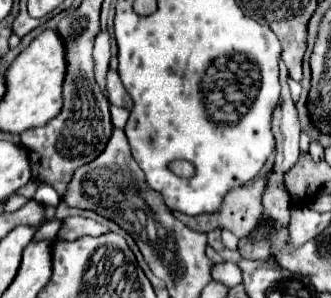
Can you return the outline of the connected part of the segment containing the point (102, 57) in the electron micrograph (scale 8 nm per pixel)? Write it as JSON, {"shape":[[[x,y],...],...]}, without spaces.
{"shape":[[[105,30],[99,32],[99,36],[95,38],[95,50],[93,50],[93,58],[95,58],[95,76],[97,76],[97,84],[105,90],[105,72],[109,68],[109,34]]]}

